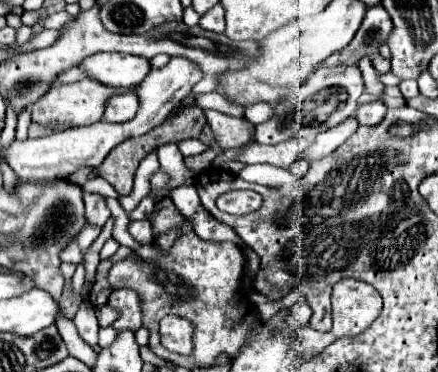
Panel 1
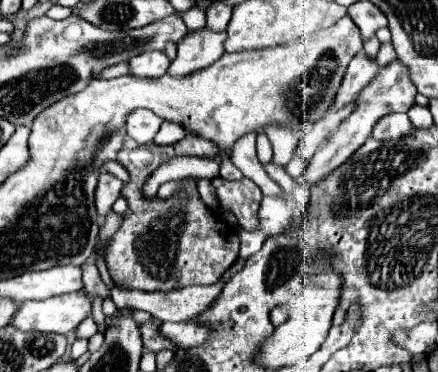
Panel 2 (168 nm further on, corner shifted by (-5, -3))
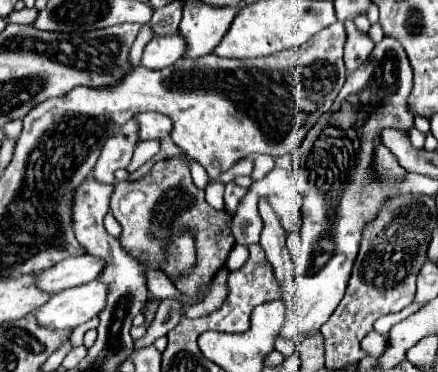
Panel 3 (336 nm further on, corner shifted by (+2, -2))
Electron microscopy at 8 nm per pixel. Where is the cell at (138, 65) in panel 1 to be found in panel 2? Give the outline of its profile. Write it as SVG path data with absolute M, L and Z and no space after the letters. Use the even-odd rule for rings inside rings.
M150 51L132 57L128 65L130 75L134 77L162 77L170 65L170 59L162 51Z

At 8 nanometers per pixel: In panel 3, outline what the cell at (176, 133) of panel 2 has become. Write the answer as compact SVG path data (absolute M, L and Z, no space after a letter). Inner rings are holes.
M151 140L151 142L141 142L137 148L135 148L135 154L129 162L129 166L125 168L127 172L135 172L139 166L143 166L151 156L155 156L159 152L159 142Z

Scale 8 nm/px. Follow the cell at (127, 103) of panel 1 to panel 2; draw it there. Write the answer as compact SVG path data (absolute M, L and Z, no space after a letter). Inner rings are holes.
M134 109L126 121L126 133L138 143L150 143L160 129L160 117L148 109Z

